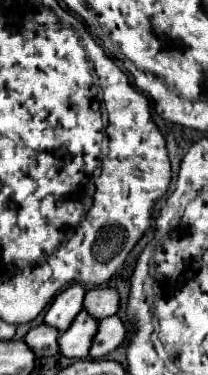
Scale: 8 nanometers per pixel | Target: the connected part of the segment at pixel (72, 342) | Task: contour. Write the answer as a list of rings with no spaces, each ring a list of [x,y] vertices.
[[[80,311],[68,331],[60,335],[60,353],[68,359],[86,359],[92,337],[96,335],[96,325],[98,321],[92,321],[88,313]]]

